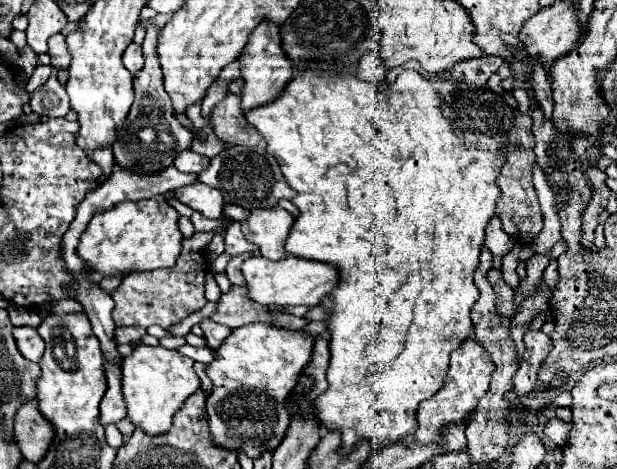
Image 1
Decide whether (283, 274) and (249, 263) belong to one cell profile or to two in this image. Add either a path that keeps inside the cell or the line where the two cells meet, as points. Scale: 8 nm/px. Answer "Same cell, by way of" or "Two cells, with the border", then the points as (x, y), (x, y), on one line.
Same cell, by way of (269, 271)

